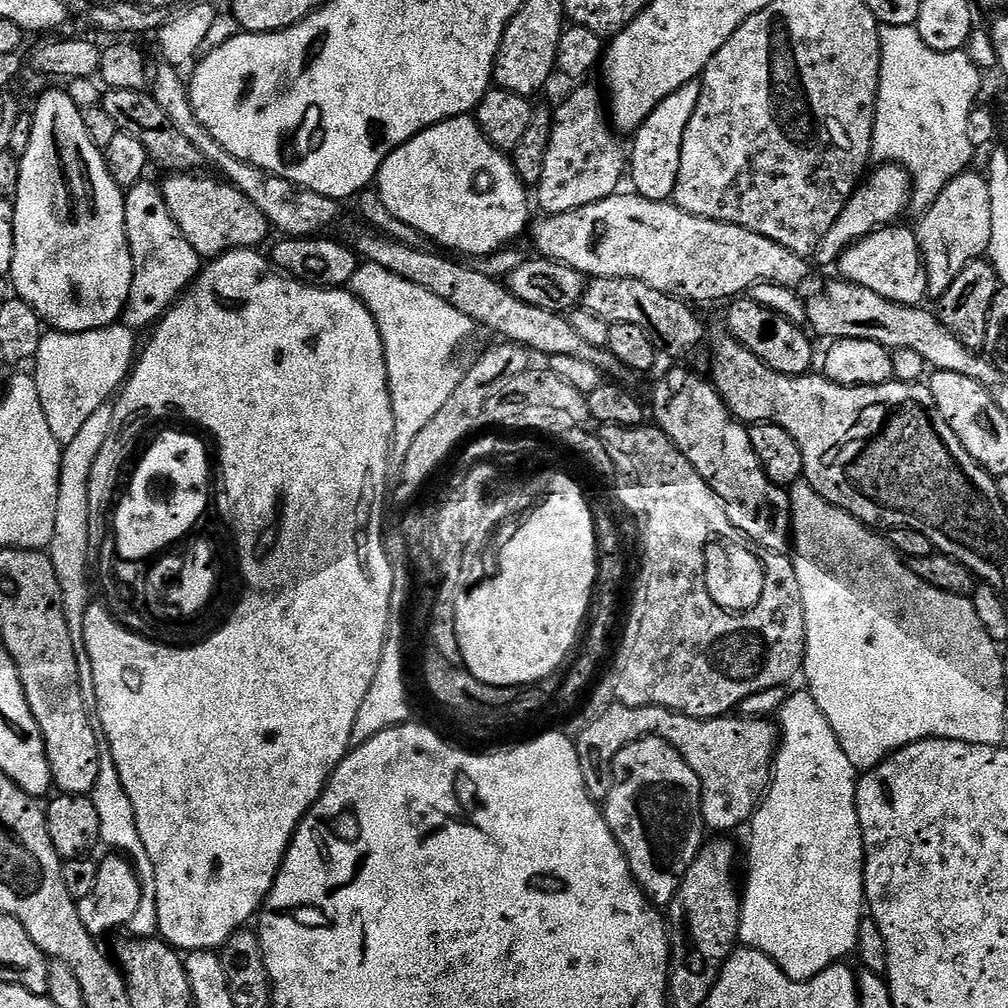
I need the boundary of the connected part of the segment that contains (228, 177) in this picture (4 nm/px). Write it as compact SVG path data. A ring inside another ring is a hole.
M160 62L157 68L155 65L150 76L153 98L158 102L158 106L162 106L162 110L166 110L166 118L170 118L170 122L174 122L174 126L178 126L178 130L186 134L186 138L190 138L194 146L198 146L205 161L209 165L213 164L221 172L217 173L227 183L233 184L239 192L246 194L246 198L250 198L250 202L254 202L254 206L262 210L262 214L275 231L277 228L285 237L314 236L323 233L323 228L330 227L339 218L341 205L337 201L309 188L302 188L266 168L254 166L242 158L234 158L234 154L230 154L230 150L226 150L226 146L222 146L222 142L218 142L218 138L214 138L214 134L210 134L210 130L206 130L206 126L198 122L194 106L190 102L185 77L180 77L180 72L181 69L175 64Z

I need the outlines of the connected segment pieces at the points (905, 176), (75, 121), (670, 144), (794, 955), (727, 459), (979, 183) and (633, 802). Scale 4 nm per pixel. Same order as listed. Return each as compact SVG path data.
M881 163L876 166L876 169L874 168L863 177L855 194L846 202L842 214L838 214L838 222L834 222L834 226L830 226L830 230L826 230L826 238L822 238L822 242L818 242L818 250L814 257L815 263L835 265L853 242L876 231L877 228L899 221L896 219L903 214L904 208L906 212L912 199L911 173L901 164Z
M63 87L52 88L40 96L36 104L36 112L31 113L32 129L30 130L30 146L26 146L20 157L20 177L18 190L14 197L14 254L12 255L12 271L10 284L15 295L25 300L40 315L41 321L49 329L57 332L85 332L95 328L105 328L117 323L124 315L124 307L130 298L130 286L134 278L134 262L130 254L130 242L126 234L126 206L124 205L125 189L119 188L110 174L104 161L104 153L97 146L90 134L86 134L86 122L82 109Z
M699 79L686 82L686 86L678 86L674 94L670 94L648 115L646 122L631 137L630 140L630 184L634 187L635 195L644 196L648 200L671 201L676 195L678 182L678 166L682 166L682 138L686 134L686 126L690 126L690 118L694 118L694 106L698 106L700 97Z
M801 690L785 699L778 713L778 724L782 729L782 739L778 745L776 759L772 770L772 782L768 791L764 793L764 799L760 801L750 821L752 828L752 857L748 860L748 885L743 885L742 899L740 901L740 939L741 945L757 948L764 952L778 964L782 971L791 980L812 980L822 970L826 970L832 964L843 961L844 956L853 955L856 952L856 939L860 929L861 920L866 916L866 901L864 899L864 831L860 829L860 819L856 809L856 786L858 773L855 766L846 758L846 750L838 742L830 722L826 722L826 714L818 710L818 702L814 702L811 692Z
M672 368L652 388L650 416L655 427L660 428L678 446L680 453L698 470L710 490L728 509L728 520L734 522L767 552L787 553L792 538L792 497L787 487L770 482L754 446L748 428L733 416L716 393L716 385L687 372Z
M965 170L955 176L919 217L920 252L924 255L928 296L932 298L944 296L954 278L958 278L970 262L981 259L990 246L990 186L981 173L979 176L972 171Z
M658 736L627 744L612 763L612 785L602 815L624 852L632 877L657 906L671 904L681 878L706 842L700 794L698 774L674 746Z

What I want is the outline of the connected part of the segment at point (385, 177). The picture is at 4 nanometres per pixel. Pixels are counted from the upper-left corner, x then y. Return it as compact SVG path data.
M471 115L455 116L438 122L395 148L382 162L374 188L379 192L382 202L386 202L386 210L390 210L390 214L394 214L394 218L398 218L405 229L413 228L437 240L443 249L461 252L456 254L464 258L499 252L501 248L511 245L515 241L512 239L523 230L525 233L530 224L529 189L518 178L511 159L486 139L484 131L476 125Z

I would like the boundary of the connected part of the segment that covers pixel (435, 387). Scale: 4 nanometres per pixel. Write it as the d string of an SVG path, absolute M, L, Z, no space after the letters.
M361 263L352 279L350 291L363 300L370 310L384 343L388 389L396 423L394 452L397 457L403 458L406 450L410 450L410 442L418 438L422 426L426 426L426 422L430 422L430 418L434 418L434 414L446 406L446 398L454 394L462 375L462 368L456 365L456 355L467 342L468 335L474 331L474 325L466 314L462 314L462 310L454 310L454 306L450 306L450 302L442 302L438 294L430 294L430 290L422 290L422 286L414 286L414 282L408 282L406 278L400 278L377 264Z

